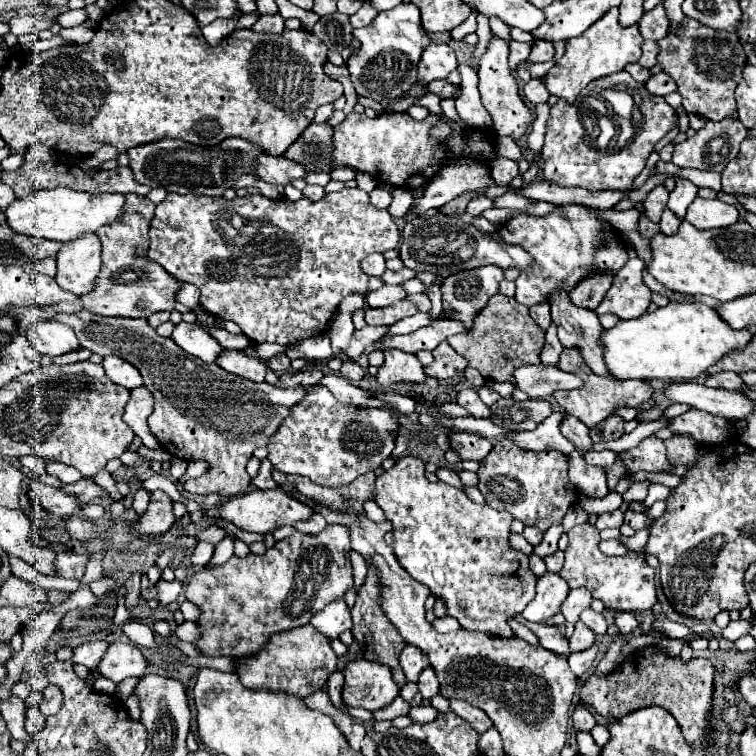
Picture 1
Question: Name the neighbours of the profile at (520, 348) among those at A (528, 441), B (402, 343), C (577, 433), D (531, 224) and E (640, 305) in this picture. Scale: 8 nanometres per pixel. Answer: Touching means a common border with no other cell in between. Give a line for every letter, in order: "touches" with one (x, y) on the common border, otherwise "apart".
A: apart
B: touches (455, 335)
C: apart
D: touches (520, 302)
E: apart

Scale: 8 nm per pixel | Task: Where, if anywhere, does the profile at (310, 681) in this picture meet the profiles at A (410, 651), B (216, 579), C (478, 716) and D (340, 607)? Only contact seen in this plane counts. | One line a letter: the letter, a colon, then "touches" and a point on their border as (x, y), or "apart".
A: apart
B: touches (269, 639)
C: apart
D: touches (319, 632)

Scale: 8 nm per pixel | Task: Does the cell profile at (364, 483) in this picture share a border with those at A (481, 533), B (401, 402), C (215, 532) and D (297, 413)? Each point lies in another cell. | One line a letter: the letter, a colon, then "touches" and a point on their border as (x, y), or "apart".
A: touches (372, 487)
B: apart
C: apart
D: touches (316, 482)

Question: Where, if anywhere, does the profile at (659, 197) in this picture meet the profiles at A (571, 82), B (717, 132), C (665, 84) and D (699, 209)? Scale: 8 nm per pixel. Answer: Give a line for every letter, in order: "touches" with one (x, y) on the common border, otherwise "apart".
A: apart
B: apart
C: apart
D: apart

